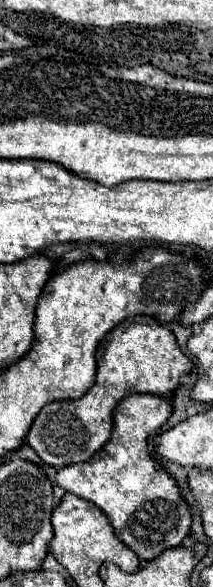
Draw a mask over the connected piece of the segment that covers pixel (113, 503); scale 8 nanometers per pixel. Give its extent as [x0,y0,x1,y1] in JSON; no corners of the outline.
[58,393,192,561]

